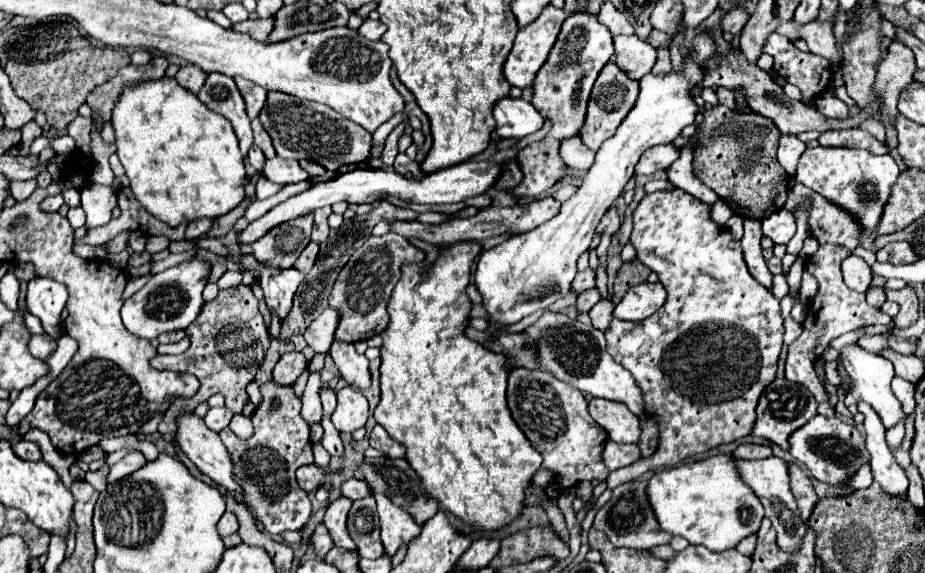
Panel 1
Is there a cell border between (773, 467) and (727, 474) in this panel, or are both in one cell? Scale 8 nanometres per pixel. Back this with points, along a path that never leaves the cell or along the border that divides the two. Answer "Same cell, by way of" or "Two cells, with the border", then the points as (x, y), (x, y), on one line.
Two cells, with the border (735, 460), (742, 479), (760, 498), (765, 509), (765, 518)

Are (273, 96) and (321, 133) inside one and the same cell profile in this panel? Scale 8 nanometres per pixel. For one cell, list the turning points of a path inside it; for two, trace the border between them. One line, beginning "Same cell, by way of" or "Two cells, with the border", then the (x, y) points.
Same cell, by way of (295, 119)

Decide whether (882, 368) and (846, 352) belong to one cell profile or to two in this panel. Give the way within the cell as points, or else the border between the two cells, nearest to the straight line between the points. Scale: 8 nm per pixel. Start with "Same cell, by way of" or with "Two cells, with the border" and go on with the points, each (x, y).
Same cell, by way of (864, 367)

